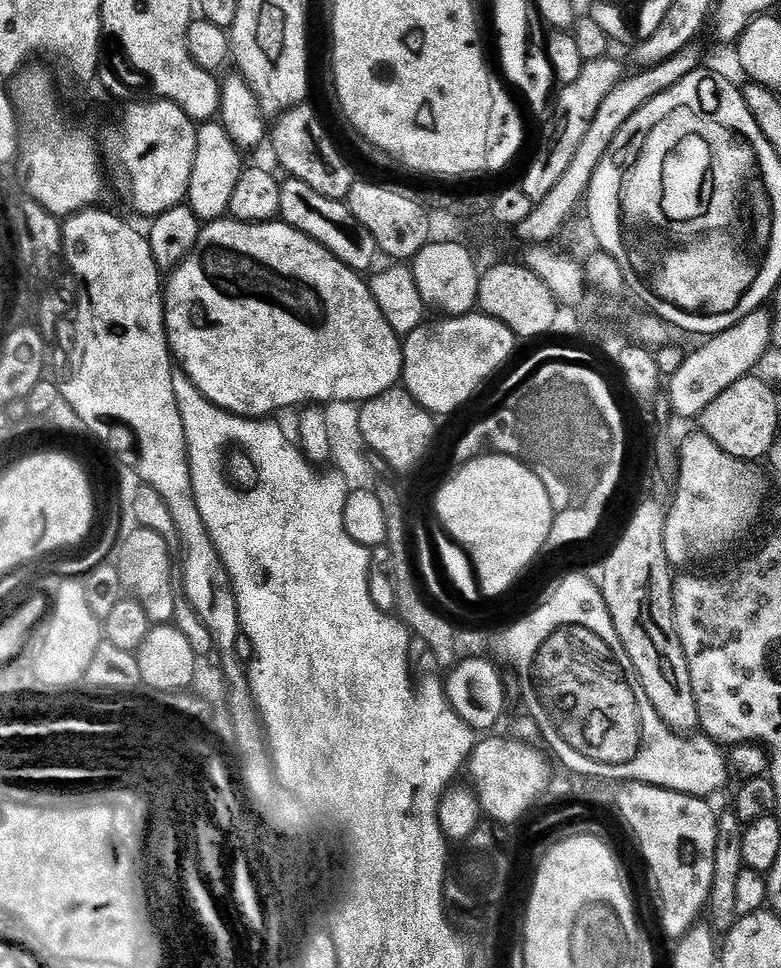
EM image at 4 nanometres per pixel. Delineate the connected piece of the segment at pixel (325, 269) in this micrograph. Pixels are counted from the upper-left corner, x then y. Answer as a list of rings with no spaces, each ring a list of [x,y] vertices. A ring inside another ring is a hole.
[[[201,236],[198,238],[196,248],[182,263],[171,273],[172,281],[167,281],[164,292],[164,327],[168,334],[168,346],[174,357],[175,363],[194,382],[194,386],[212,404],[217,404],[225,412],[233,416],[245,418],[268,418],[271,412],[280,412],[283,408],[296,408],[301,406],[332,406],[335,400],[357,400],[363,402],[372,400],[378,394],[397,387],[404,374],[404,349],[398,333],[386,322],[378,302],[372,297],[371,287],[366,283],[365,277],[345,266],[338,257],[331,254],[325,258],[331,267],[326,264],[320,268],[318,288],[308,280],[294,280],[284,272],[276,270],[268,262],[256,260],[250,252],[240,252],[222,242],[208,242],[204,244]]]

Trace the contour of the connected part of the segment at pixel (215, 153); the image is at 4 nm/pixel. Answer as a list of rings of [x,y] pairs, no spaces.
[[[204,122],[197,127],[194,174],[190,178],[186,200],[201,221],[219,220],[228,212],[230,198],[234,198],[234,186],[238,186],[240,174],[246,167],[245,161],[240,161],[239,151],[237,141],[223,123]]]

